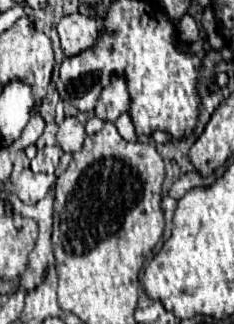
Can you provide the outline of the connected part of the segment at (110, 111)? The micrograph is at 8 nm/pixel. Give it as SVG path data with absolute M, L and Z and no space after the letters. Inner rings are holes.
M113 74L111 82L103 88L97 106L95 106L95 116L115 122L123 112L129 108L129 90L127 90L127 80L121 74Z

